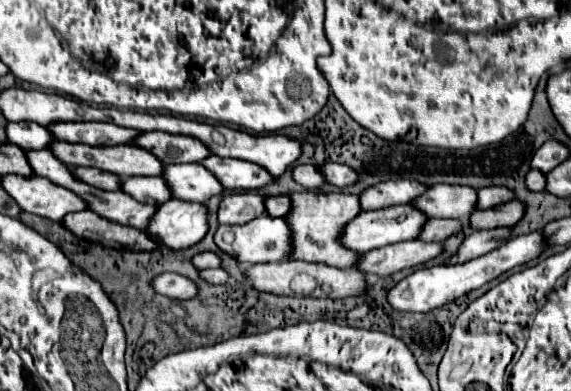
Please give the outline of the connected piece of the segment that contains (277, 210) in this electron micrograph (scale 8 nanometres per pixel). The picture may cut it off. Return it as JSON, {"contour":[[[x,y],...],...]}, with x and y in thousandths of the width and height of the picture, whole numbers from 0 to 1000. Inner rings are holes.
{"contour":[[[489,499],[489,504],[468,509],[468,535],[471,535],[471,550],[478,550],[478,555],[503,555],[510,529],[513,529],[513,519],[510,519],[506,499]]]}

